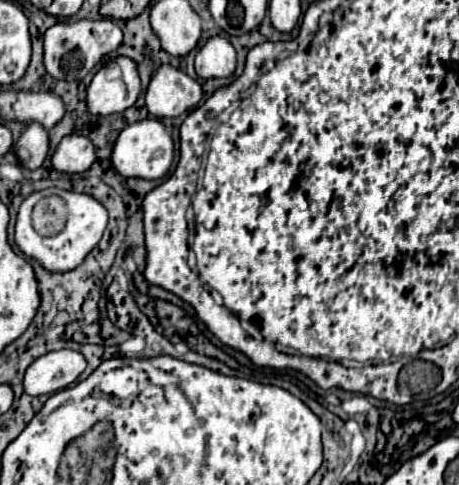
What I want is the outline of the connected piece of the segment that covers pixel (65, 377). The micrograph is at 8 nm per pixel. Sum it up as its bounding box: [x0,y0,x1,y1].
[24,350,86,396]

